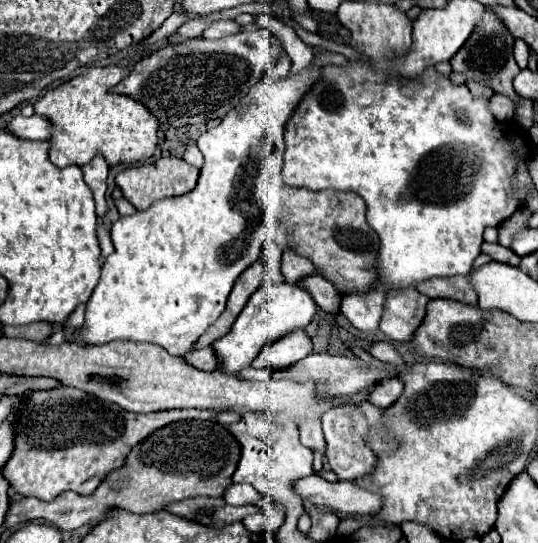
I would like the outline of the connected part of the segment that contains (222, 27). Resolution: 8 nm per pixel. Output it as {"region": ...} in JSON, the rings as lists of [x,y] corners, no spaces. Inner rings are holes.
{"region":[[[220,20],[204,32],[204,38],[224,38],[230,34],[238,34],[240,30],[242,30],[242,26],[238,26],[234,20]]]}

